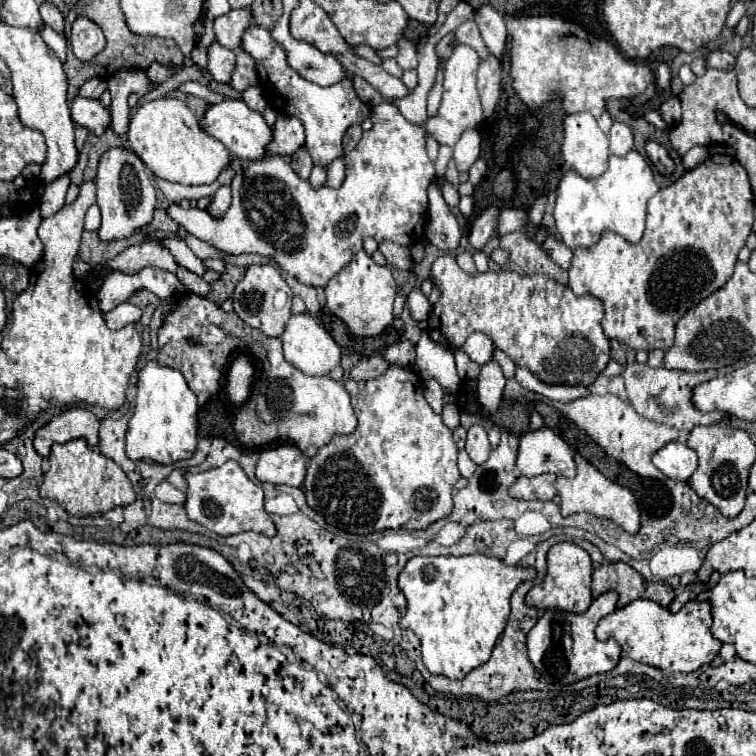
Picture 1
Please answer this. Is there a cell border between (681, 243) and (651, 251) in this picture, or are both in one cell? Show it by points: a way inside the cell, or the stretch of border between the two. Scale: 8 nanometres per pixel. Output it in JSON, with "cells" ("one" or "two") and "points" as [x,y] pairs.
{"cells":"one","points":[[666,248]]}

